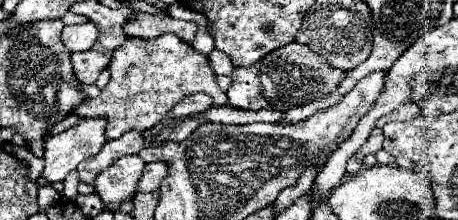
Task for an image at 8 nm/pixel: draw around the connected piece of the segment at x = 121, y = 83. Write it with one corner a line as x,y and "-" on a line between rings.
168,33
168,37
156,37
156,39
138,39
138,37
130,37
124,45
120,45
120,49
116,49
116,53
112,55
112,61
110,61
108,69
110,69
112,77
110,77
108,85
102,89
102,93
100,93
96,99
86,99
86,101
82,101
82,103
72,111
74,115
90,115
90,117
94,117
94,115
100,117
100,115
104,115
104,117
108,117
108,125
106,125
106,137
108,137
108,139
118,139
118,137
122,137
122,135
128,133
128,131
144,131
144,129
150,129
152,125
156,125
158,121
162,121
162,119
170,113
170,109
172,109
176,103
180,103
184,97
188,97
188,95
192,95
192,93
202,91
202,93
208,93
210,97
214,97
216,93
220,93
220,91
216,91
216,89
220,89
220,87
216,85
216,73
214,73
214,69
210,67
208,57
202,55
202,53
198,53
198,51
194,51
190,43
184,43
184,41
180,41
176,35
170,35
170,33

